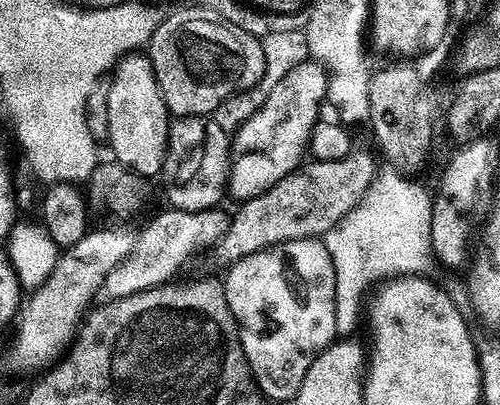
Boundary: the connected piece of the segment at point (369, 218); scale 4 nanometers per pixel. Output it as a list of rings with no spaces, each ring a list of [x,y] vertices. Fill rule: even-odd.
[[[390,166],[376,167],[375,175],[369,182],[361,202],[337,222],[337,226],[330,228],[321,238],[324,246],[329,250],[329,258],[333,262],[335,271],[335,331],[339,334],[351,334],[355,322],[361,318],[361,304],[363,287],[374,276],[382,272],[387,274],[427,274],[430,268],[437,264],[434,248],[431,247],[431,202],[432,193],[426,192],[419,184],[413,184],[402,173]]]

